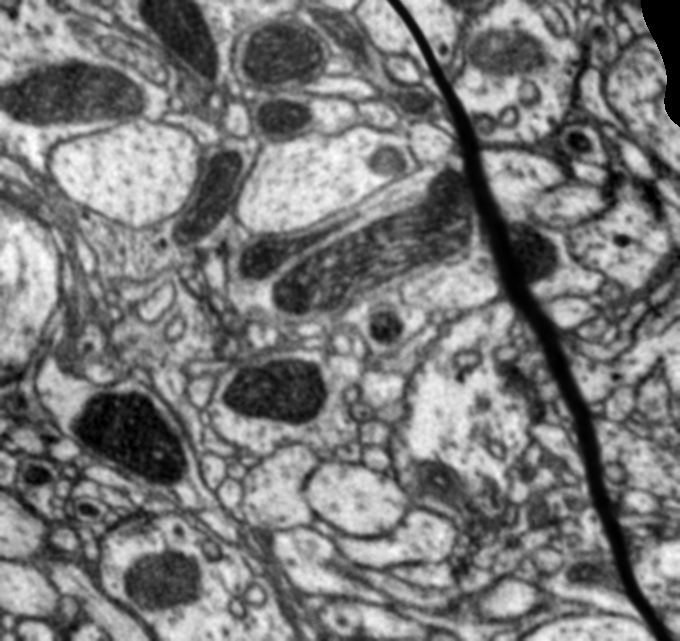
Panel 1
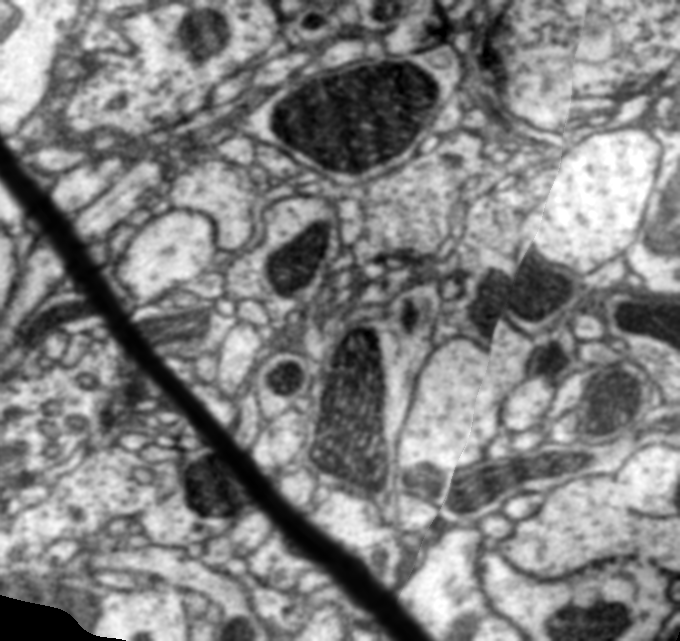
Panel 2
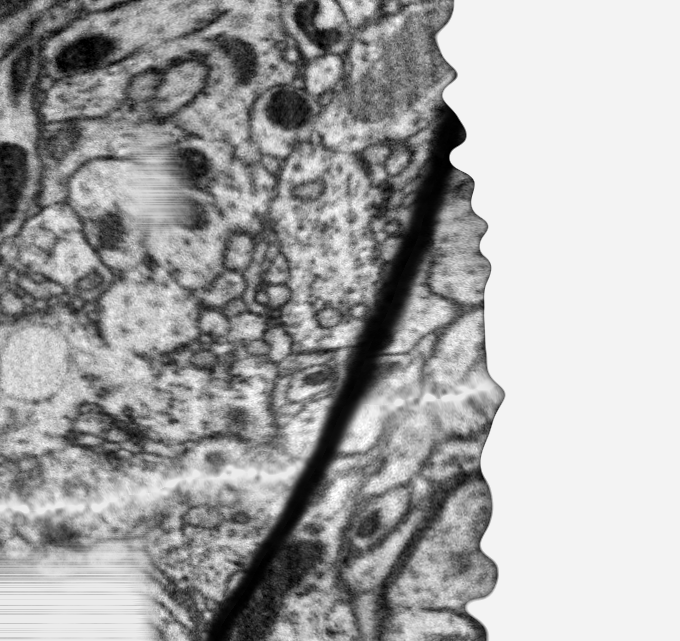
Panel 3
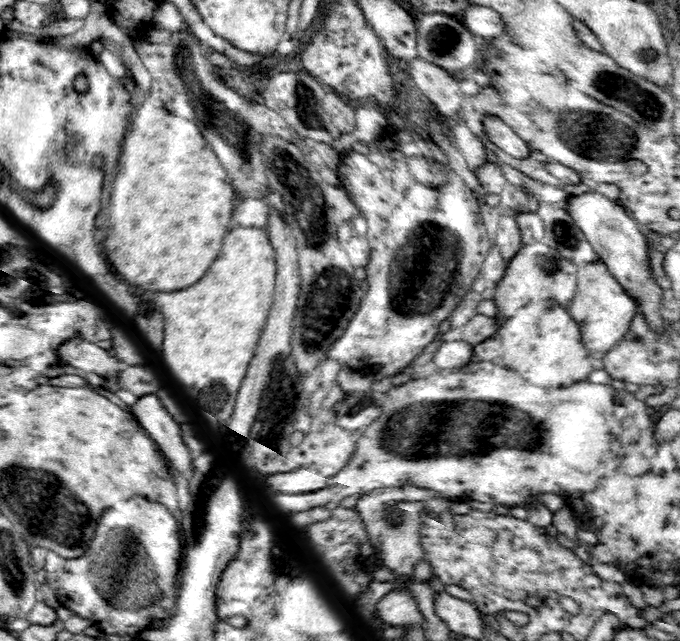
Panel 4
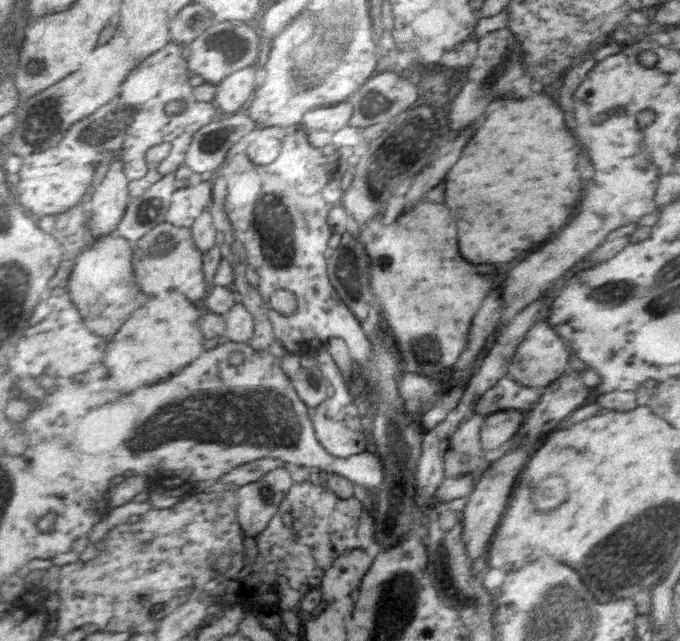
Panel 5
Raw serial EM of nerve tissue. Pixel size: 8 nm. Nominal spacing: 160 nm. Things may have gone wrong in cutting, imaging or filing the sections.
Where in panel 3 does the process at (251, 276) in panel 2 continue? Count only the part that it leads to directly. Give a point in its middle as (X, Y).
(334, 267)

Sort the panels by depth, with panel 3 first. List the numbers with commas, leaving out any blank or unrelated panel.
3, 5, 4, 1, 2

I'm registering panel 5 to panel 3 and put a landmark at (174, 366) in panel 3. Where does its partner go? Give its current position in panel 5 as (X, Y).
(192, 394)

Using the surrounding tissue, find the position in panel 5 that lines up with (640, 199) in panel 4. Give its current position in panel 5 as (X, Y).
(73, 190)

